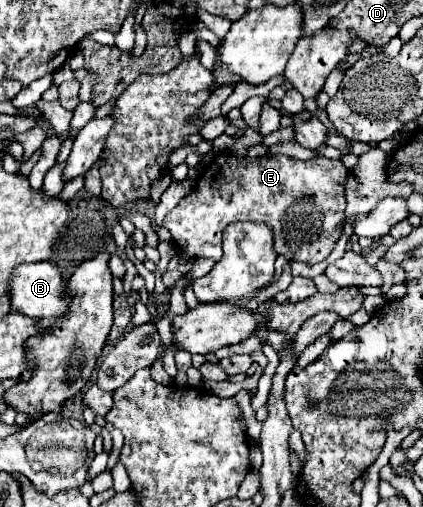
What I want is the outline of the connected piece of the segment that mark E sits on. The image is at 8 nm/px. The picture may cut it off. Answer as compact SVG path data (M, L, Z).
M231 153L217 155L201 173L197 181L197 189L193 189L187 197L179 201L175 209L171 209L163 221L163 227L171 231L171 237L179 249L179 253L189 255L191 259L211 257L219 261L223 257L221 251L221 233L233 221L263 221L273 227L275 235L275 251L289 261L305 261L319 263L329 257L337 239L341 237L341 221L345 219L345 179L347 169L337 159L313 157L309 161L289 159L283 155L263 155L263 157L235 157Z

